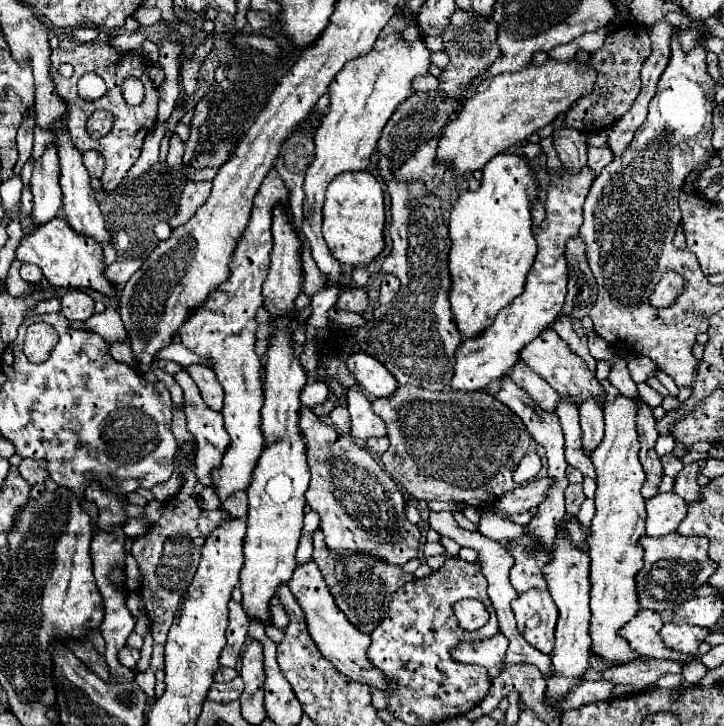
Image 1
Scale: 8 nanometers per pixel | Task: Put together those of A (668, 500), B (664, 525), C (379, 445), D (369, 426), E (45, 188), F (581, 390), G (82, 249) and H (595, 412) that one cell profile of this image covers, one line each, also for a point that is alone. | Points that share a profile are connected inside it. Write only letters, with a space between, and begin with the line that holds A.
A B
C
D
E
F
G
H

